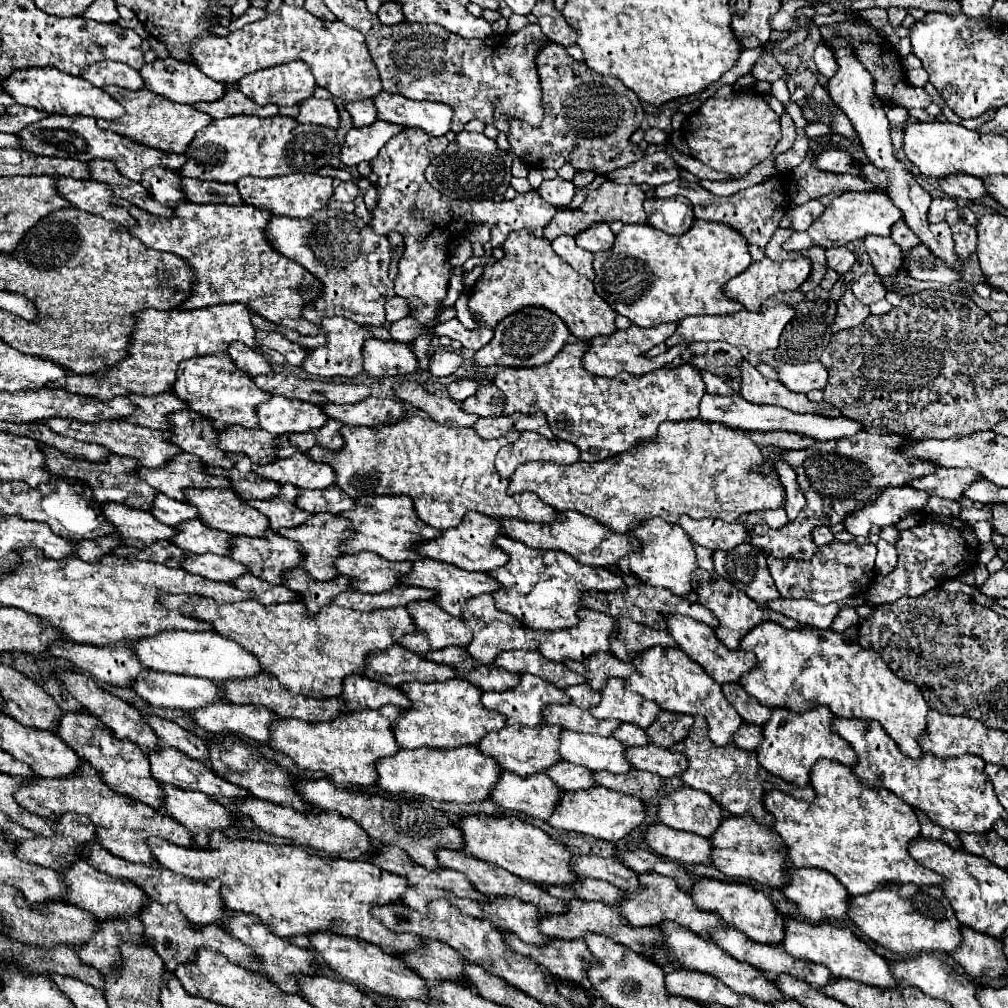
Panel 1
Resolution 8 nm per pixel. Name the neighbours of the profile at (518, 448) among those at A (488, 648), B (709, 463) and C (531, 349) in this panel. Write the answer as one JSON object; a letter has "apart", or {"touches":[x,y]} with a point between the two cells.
{"A":"apart","B":{"touches":[543,461]},"C":"apart"}

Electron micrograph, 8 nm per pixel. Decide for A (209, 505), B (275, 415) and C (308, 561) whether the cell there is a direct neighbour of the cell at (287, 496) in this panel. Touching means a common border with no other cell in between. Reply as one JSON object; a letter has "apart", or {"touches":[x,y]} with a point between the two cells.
{"A":{"touches":[260,512]},"B":"apart","C":{"touches":[295,526]}}

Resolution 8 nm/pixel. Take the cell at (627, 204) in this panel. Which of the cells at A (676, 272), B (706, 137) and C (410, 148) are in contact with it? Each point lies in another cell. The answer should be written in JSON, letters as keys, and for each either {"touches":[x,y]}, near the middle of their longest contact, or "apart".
{"A":{"touches":[635,223]},"B":"apart","C":{"touches":[551,218]}}

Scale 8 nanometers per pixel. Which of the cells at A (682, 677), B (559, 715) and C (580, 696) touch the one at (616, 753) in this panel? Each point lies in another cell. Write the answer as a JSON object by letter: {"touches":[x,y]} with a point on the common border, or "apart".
{"A":"apart","B":{"touches":[587,733]},"C":"apart"}

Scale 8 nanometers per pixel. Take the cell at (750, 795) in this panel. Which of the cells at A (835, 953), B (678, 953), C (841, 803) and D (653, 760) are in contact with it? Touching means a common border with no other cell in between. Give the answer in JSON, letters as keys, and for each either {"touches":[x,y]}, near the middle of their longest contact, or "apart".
{"A":"apart","B":"apart","C":{"touches":[789,795]},"D":{"touches":[687,761]}}

